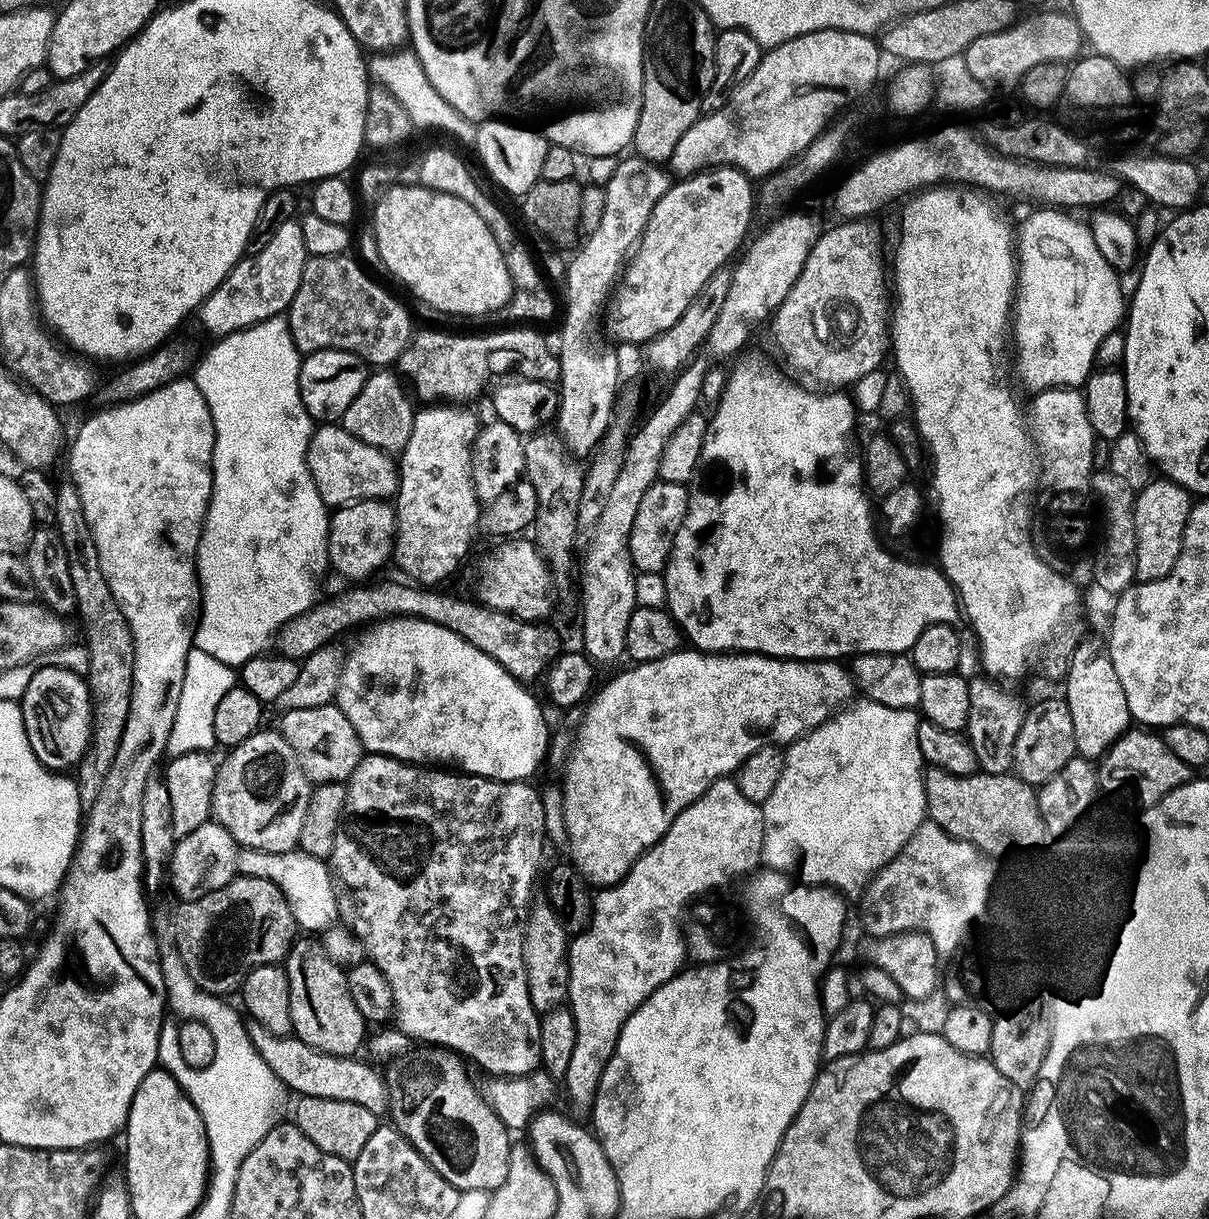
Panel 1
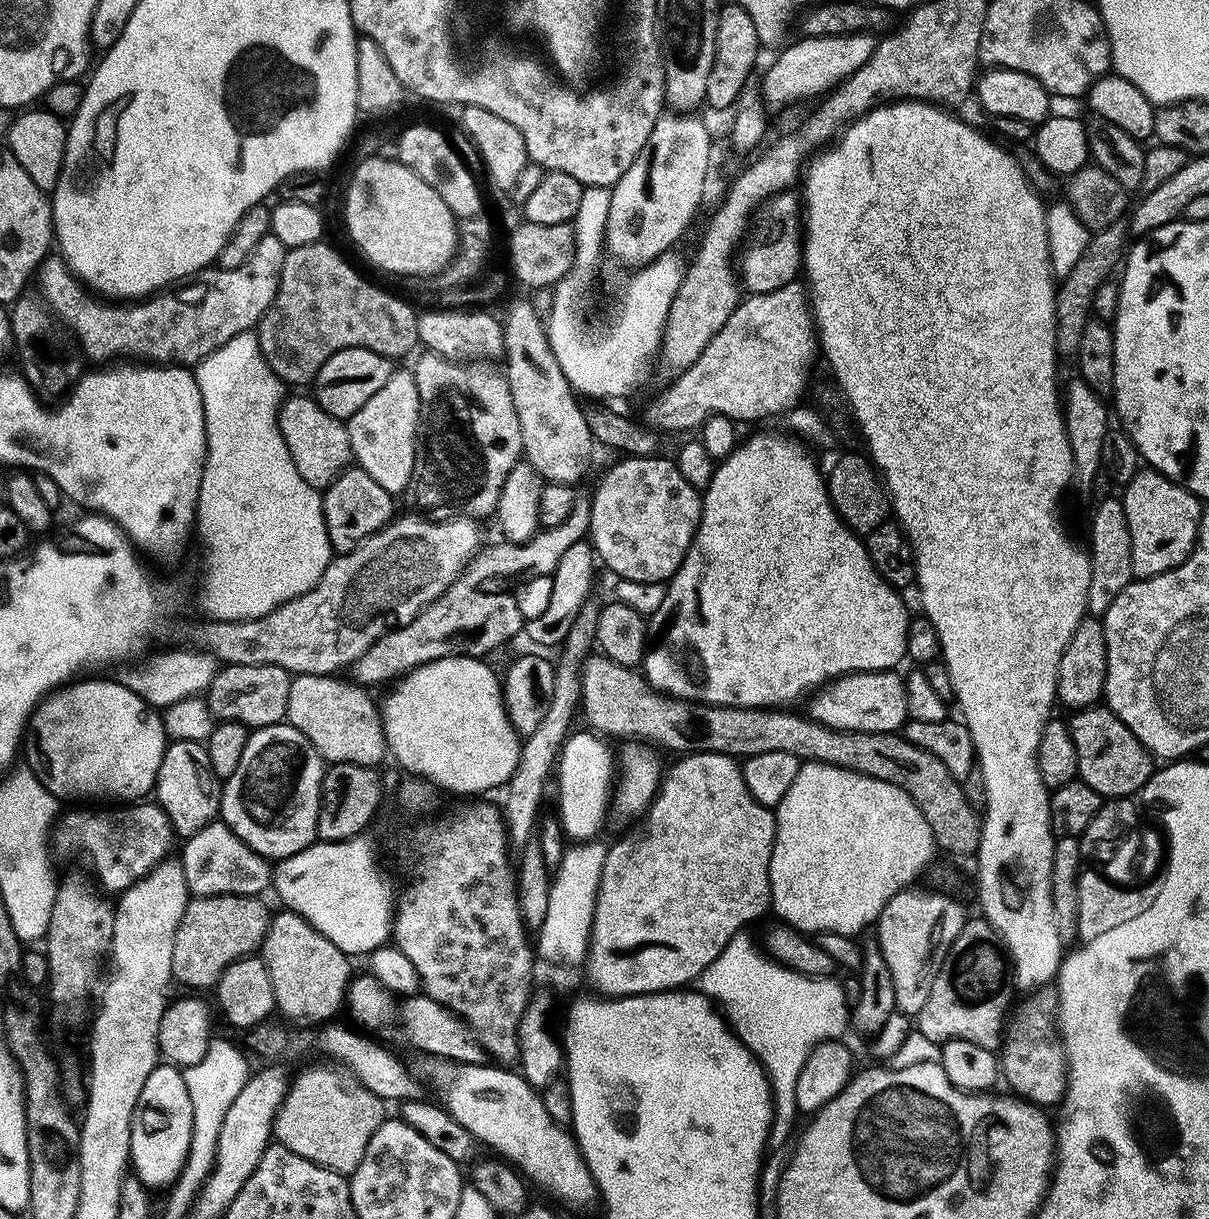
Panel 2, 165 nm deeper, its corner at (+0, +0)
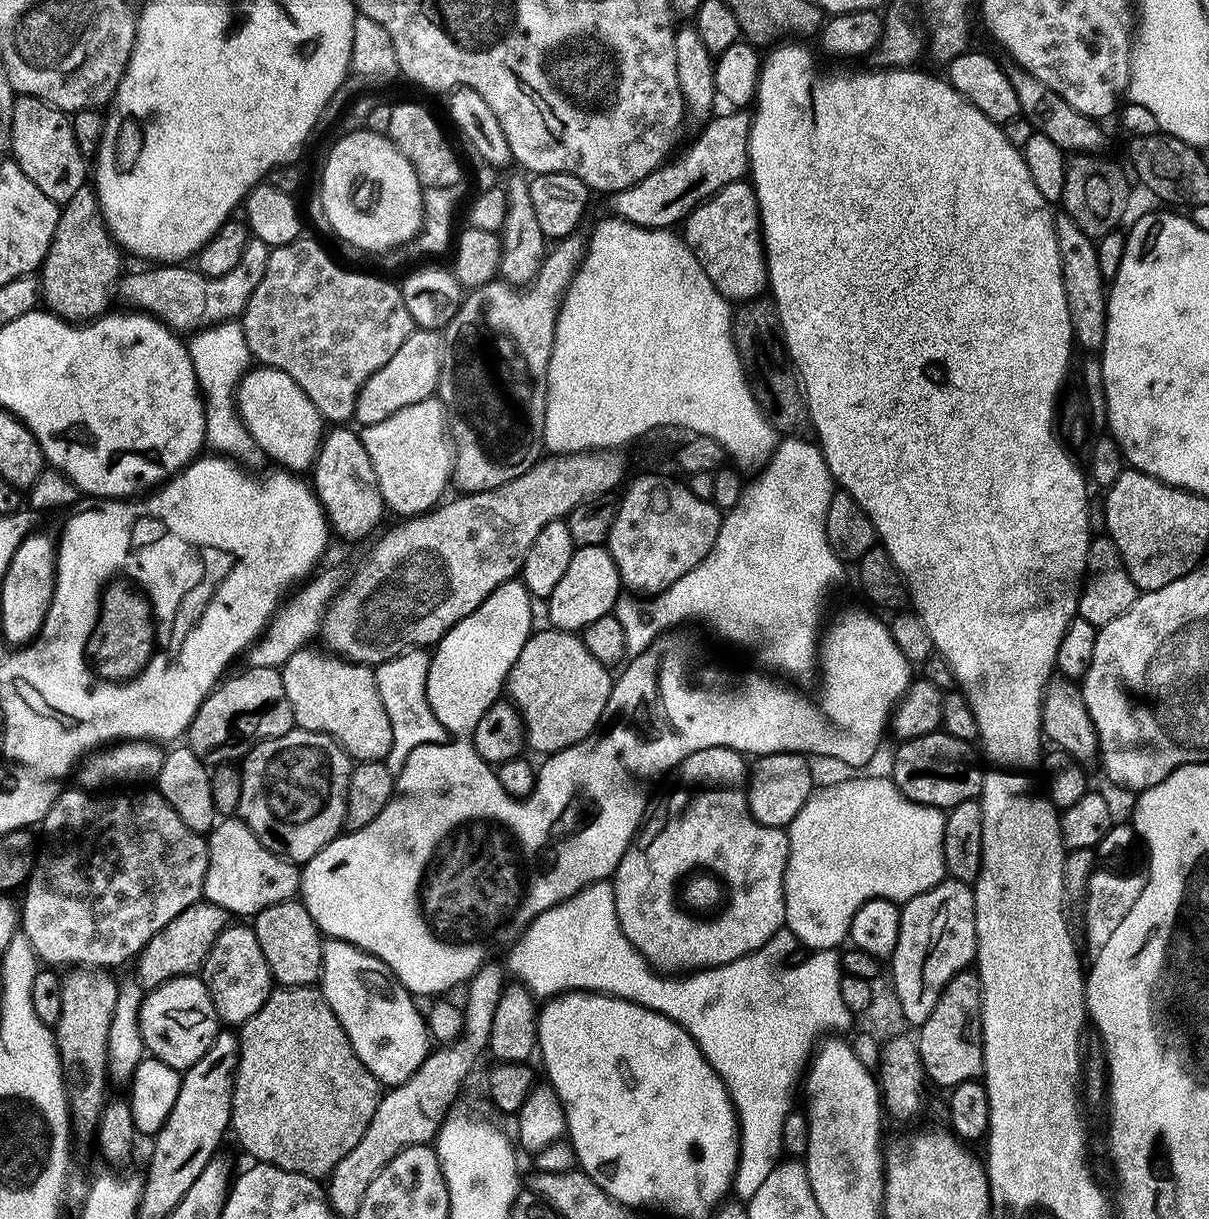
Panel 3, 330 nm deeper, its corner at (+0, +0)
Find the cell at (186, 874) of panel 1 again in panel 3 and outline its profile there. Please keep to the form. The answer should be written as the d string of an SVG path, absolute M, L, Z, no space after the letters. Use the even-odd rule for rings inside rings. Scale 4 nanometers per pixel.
M224 818L207 833L208 869L203 899L236 918L252 918L266 906L293 899L300 890L301 869L272 852L239 818Z

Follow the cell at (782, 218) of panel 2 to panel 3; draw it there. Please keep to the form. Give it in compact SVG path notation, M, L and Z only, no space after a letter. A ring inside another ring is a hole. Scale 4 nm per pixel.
M741 178L703 200L682 221L682 239L698 258L706 278L725 300L755 300L768 288L768 263L764 257L764 238L760 234L760 211L751 183Z

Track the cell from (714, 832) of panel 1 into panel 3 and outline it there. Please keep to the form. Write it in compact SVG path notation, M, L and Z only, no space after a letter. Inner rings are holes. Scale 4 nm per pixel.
M711 748L690 754L690 758L667 773L660 797L657 800L655 797L650 815L611 877L622 934L626 934L645 960L661 973L687 974L734 962L757 952L789 919L790 904L784 901L788 834L782 828L762 826L750 814L744 763L745 757L733 748ZM697 870L707 870L719 878L726 889L726 903L711 918L693 918L678 903L678 885Z

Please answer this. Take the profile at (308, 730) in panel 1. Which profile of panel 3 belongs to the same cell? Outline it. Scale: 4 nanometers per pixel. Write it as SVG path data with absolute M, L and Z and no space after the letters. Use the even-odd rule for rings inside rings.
M305 646L282 667L280 677L286 686L286 698L292 707L295 727L306 732L324 732L333 736L344 745L344 751L357 761L384 760L391 750L390 718L379 697L375 671L369 665L355 664L353 660L345 660L343 656L324 652L315 652L312 646Z

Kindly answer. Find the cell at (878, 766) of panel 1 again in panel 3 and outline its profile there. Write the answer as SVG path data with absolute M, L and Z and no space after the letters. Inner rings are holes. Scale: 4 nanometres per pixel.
M887 775L864 776L861 780L844 780L829 788L813 791L798 810L786 831L788 834L788 865L784 871L785 885L796 880L795 918L786 927L797 937L843 936L851 930L855 914L872 900L903 902L930 890L945 879L943 834L945 813L939 808L906 798Z

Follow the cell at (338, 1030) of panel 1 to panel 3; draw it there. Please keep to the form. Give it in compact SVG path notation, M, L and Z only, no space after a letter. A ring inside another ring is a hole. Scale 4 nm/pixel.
M299 899L283 900L274 906L266 906L254 917L258 946L266 954L266 962L272 971L272 979L286 988L306 988L320 979L324 940L319 926L310 918L306 906Z

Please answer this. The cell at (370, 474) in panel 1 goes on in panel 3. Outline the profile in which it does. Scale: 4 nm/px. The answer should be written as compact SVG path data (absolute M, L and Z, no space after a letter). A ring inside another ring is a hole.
M253 367L240 377L234 399L240 421L259 451L261 448L270 459L280 463L277 465L297 474L307 473L311 469L316 463L316 455L320 453L326 421L314 402L310 402L306 390L302 390L290 374L282 374L282 370L277 368Z

